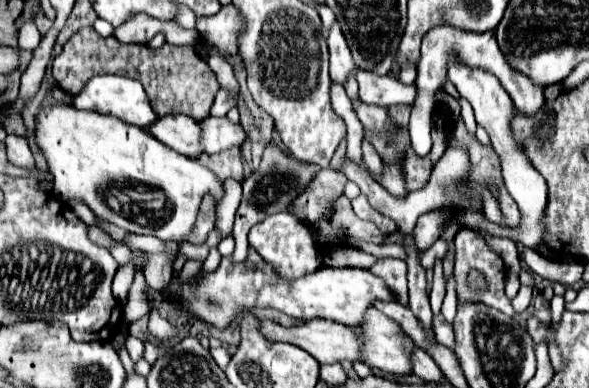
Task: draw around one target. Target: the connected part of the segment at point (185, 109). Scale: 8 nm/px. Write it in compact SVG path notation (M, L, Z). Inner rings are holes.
M93 27L79 29L63 47L63 51L53 59L53 77L57 85L69 93L77 95L91 75L125 75L131 79L139 79L145 87L153 109L159 115L189 115L197 121L203 121L209 115L209 107L219 91L219 83L209 65L193 51L193 47L185 45L169 45L165 43L159 49L149 49L147 45L123 45L115 37L101 37Z

